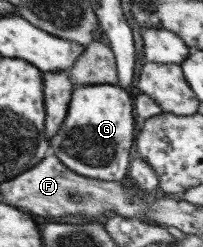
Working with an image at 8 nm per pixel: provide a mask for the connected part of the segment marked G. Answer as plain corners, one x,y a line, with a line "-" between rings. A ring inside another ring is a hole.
113,84
73,86
65,121
49,142
50,152
77,175
120,181
127,175
134,145
134,109
124,89

